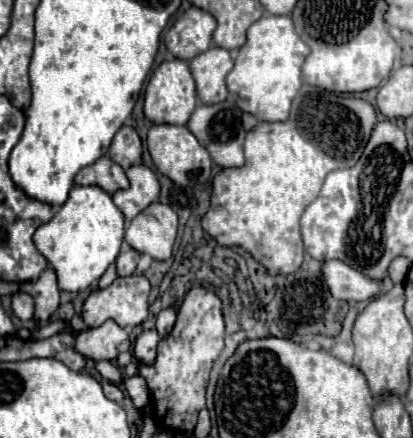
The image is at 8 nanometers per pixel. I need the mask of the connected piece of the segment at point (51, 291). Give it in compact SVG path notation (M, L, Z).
M46 268L36 282L26 282L20 286L22 292L34 298L34 320L46 322L60 304L60 290L56 284L54 268Z

